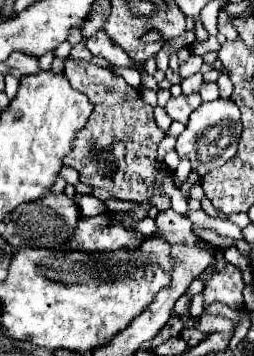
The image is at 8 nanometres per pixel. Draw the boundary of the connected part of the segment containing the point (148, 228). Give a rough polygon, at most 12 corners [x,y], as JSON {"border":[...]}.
{"border":[[140,219],[134,229],[138,229],[146,239],[156,237],[154,219]]}

